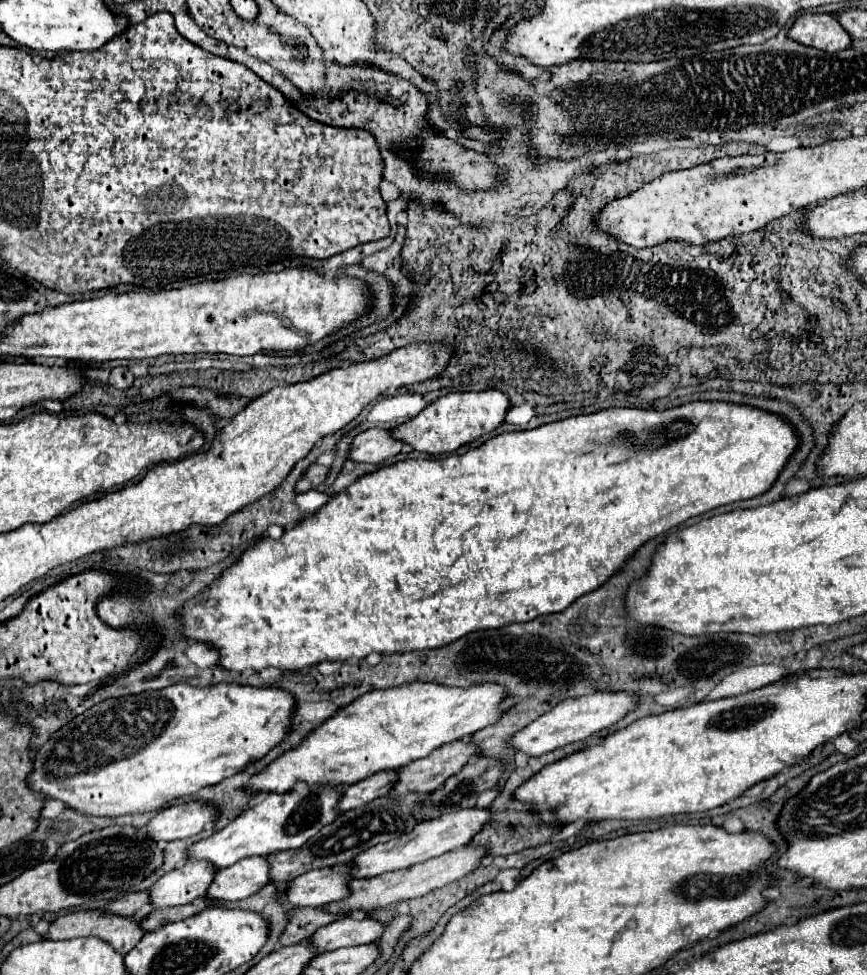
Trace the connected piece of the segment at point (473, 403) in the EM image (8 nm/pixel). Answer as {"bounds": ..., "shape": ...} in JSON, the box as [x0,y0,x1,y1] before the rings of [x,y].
{"bounds":[391,389,509,455],"shape":[[[497,389],[479,393],[449,393],[429,403],[417,417],[391,429],[391,437],[403,441],[405,445],[411,445],[415,451],[421,453],[429,455],[453,453],[461,445],[497,429],[503,423],[507,409],[509,409],[509,397]]]}

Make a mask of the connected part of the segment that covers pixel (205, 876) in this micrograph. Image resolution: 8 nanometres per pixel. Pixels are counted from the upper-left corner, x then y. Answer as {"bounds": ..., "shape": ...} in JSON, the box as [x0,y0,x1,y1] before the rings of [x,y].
{"bounds":[149,861,213,909],"shape":[[[187,861],[183,867],[177,867],[169,873],[165,873],[159,881],[155,881],[149,887],[149,903],[153,909],[165,909],[165,907],[177,907],[177,905],[187,905],[195,901],[197,897],[203,897],[207,887],[213,881],[213,867],[207,865],[205,861]]]}

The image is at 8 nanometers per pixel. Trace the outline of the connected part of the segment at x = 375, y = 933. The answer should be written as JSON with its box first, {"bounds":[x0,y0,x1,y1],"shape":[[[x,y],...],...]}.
{"bounds":[307,917,385,953],"shape":[[[343,917],[325,927],[319,927],[307,939],[307,943],[313,945],[319,953],[323,953],[323,951],[339,949],[339,947],[373,943],[383,933],[383,929],[385,929],[385,925],[371,917],[365,917],[365,919]]]}

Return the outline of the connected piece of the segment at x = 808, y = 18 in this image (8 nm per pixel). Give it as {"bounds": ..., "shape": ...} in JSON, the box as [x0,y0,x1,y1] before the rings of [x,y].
{"bounds":[789,13,851,51],"shape":[[[803,13],[795,19],[789,37],[797,43],[821,49],[821,51],[841,51],[851,45],[849,33],[837,23],[837,17],[829,13]]]}

